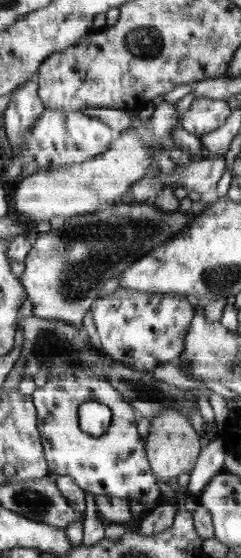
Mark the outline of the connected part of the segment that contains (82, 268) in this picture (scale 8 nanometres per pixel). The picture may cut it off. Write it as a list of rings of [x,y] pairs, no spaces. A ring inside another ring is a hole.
[[[108,204],[96,212],[74,216],[64,226],[46,232],[38,232],[36,240],[26,254],[26,268],[20,274],[20,282],[28,292],[32,304],[32,316],[40,320],[66,322],[82,330],[82,318],[90,312],[98,300],[98,292],[112,274],[122,274],[144,254],[164,244],[186,228],[190,216],[176,212],[162,214],[150,204],[128,206]]]

